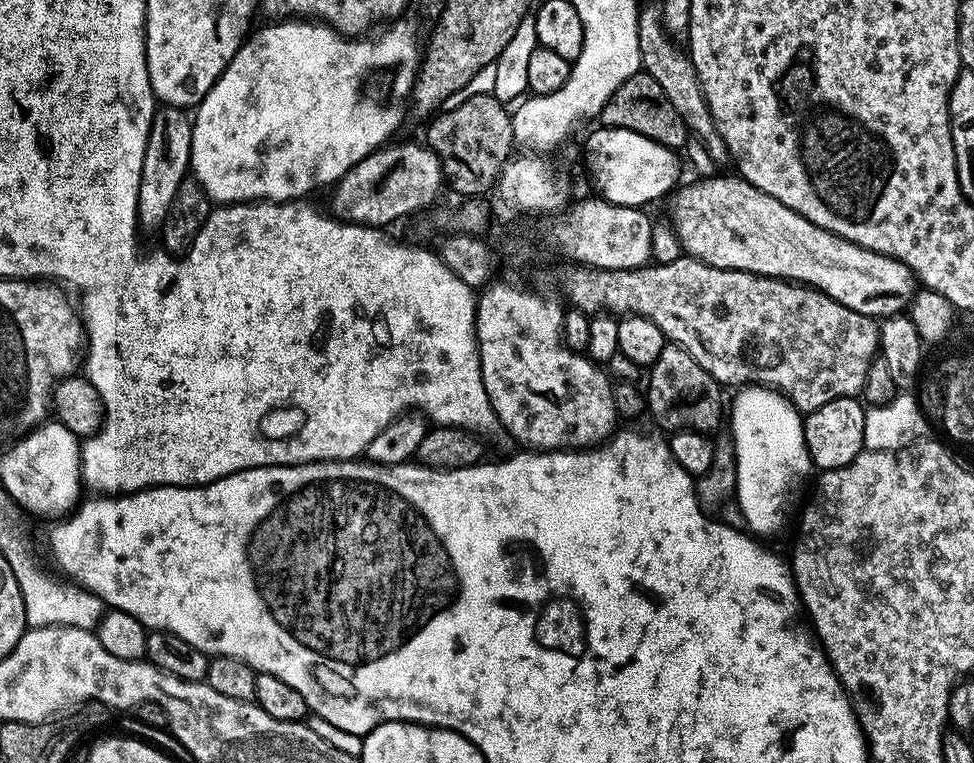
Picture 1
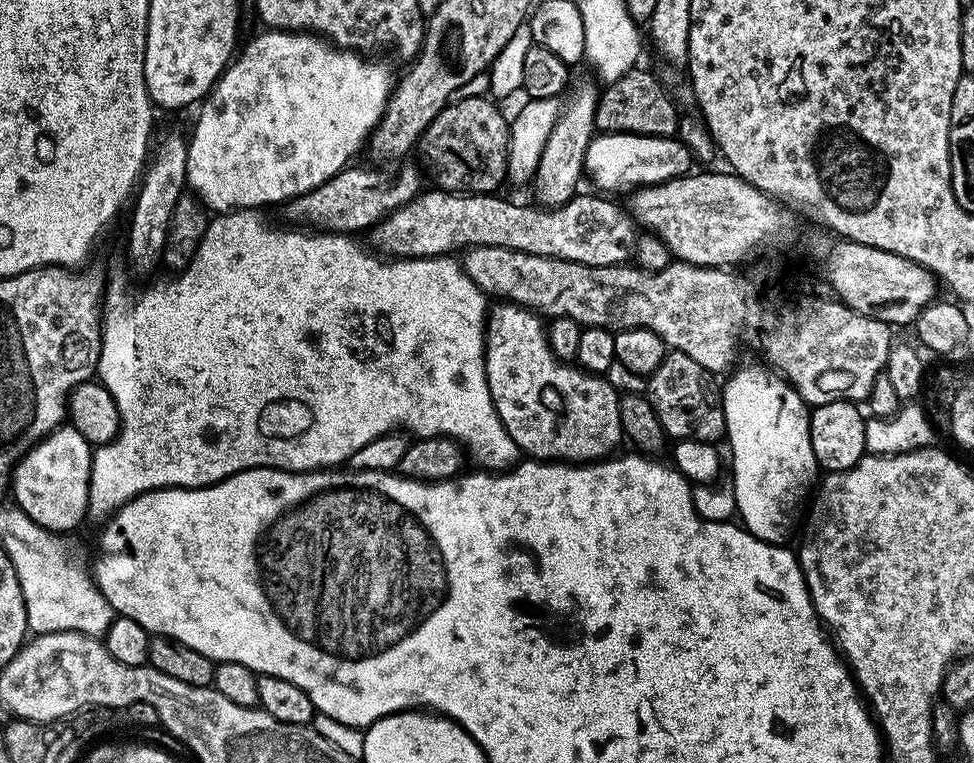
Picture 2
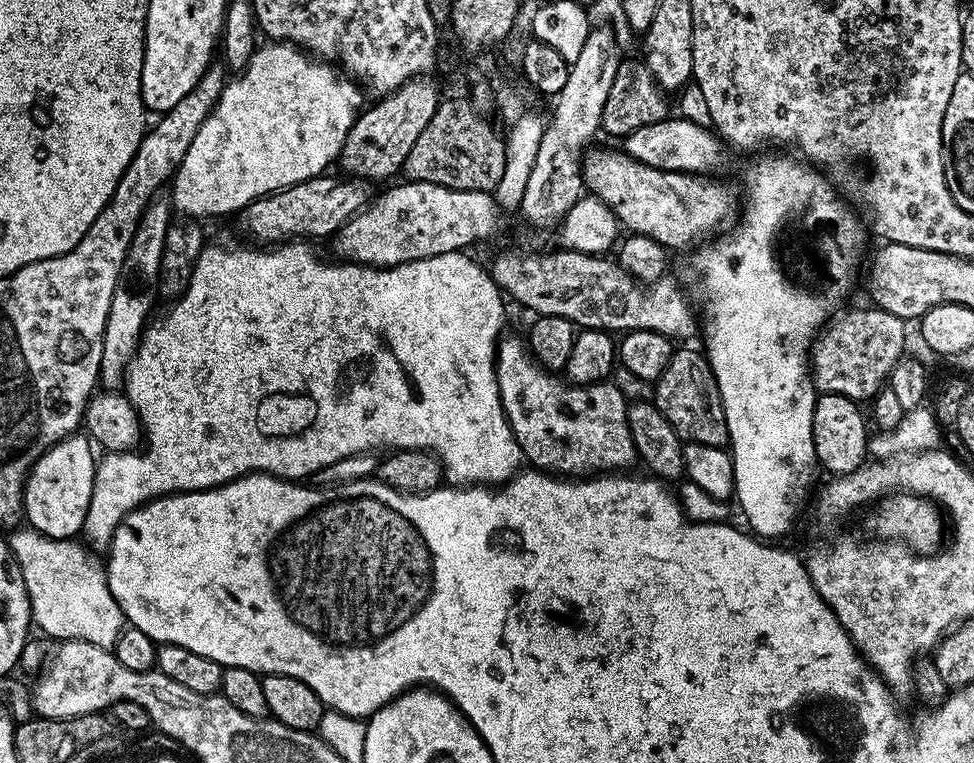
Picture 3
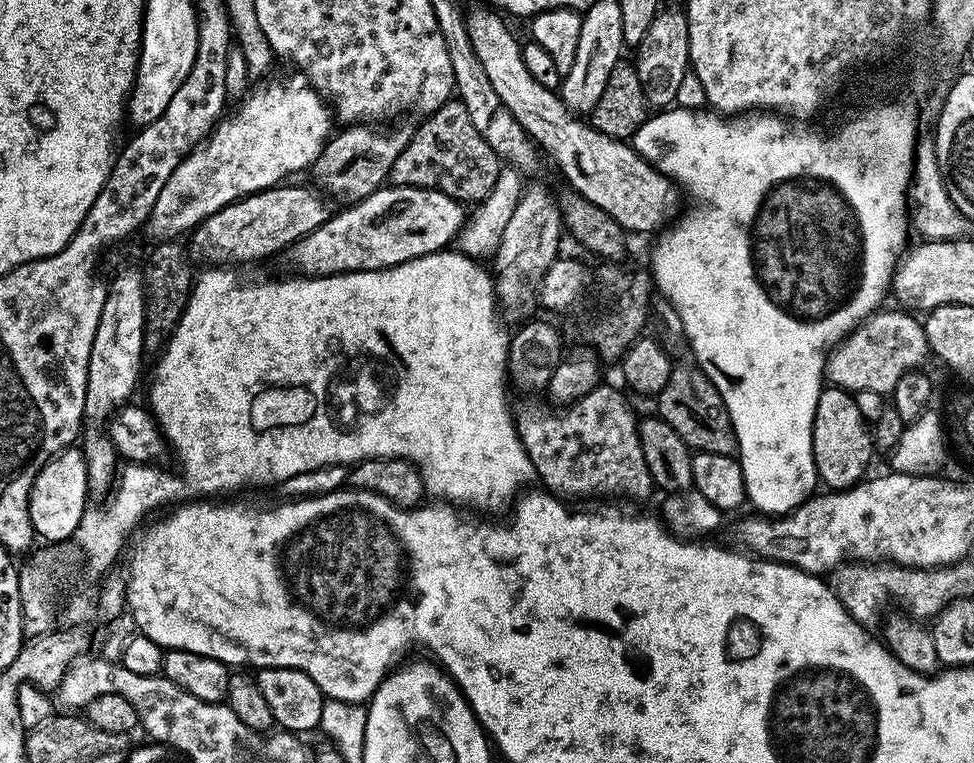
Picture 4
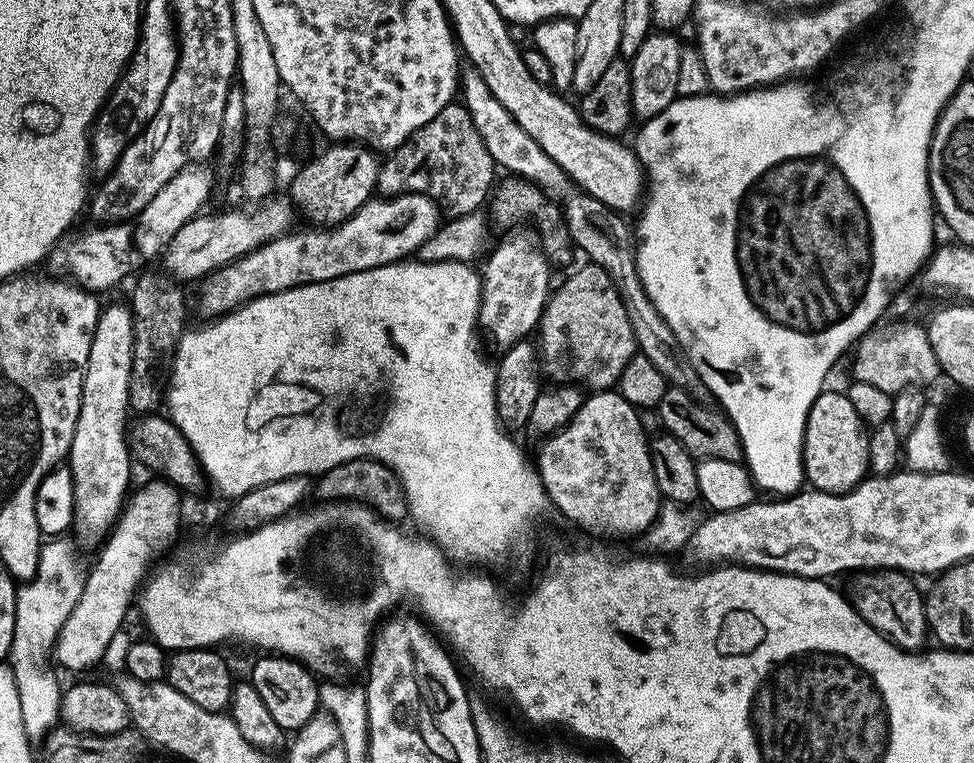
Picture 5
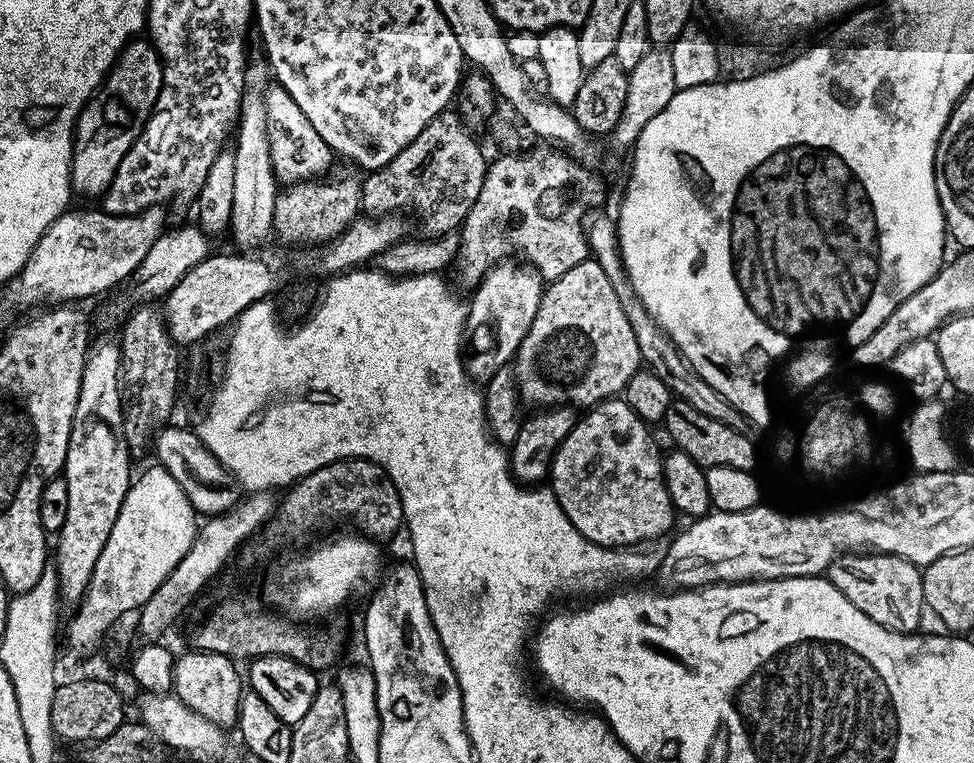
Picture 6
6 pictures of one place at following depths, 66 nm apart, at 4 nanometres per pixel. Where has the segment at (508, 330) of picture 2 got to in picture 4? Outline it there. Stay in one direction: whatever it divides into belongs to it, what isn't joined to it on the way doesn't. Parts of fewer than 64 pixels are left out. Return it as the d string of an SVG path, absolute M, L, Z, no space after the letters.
M601 386L590 390L590 394L580 400L573 400L560 411L564 413L556 412L553 416L547 408L549 405L544 404L535 404L528 400L517 408L515 405L514 419L516 432L524 443L526 454L530 454L536 476L544 483L541 485L547 491L561 498L588 496L591 492L637 492L640 496L648 496L654 492L650 470L646 470L646 458L642 458L642 442L638 442L637 413L632 413L627 398L618 389Z

